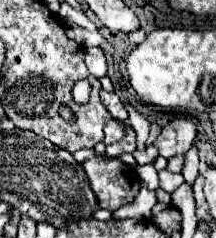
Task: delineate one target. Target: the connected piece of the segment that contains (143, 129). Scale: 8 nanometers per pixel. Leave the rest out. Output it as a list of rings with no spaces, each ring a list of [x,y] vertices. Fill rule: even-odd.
[[[125,101],[125,107],[127,107],[127,111],[129,111],[127,123],[133,125],[133,129],[135,129],[135,133],[137,133],[137,149],[143,149],[143,147],[145,147],[145,141],[147,141],[147,135],[149,135],[149,121],[147,121],[141,113],[137,113],[131,103]]]

